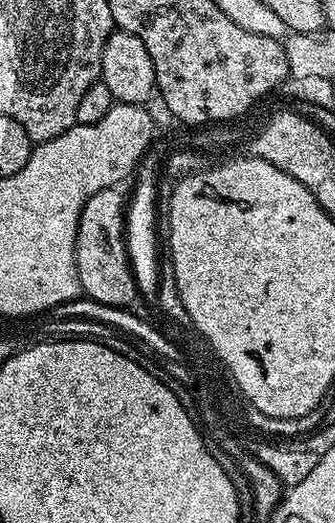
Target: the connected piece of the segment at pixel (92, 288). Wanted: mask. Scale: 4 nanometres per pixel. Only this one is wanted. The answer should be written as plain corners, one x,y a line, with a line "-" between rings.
120,187
108,188
87,198
87,206
83,206
77,227
75,262
81,291
88,299
106,303
107,306
128,308
139,293
133,267
129,264
129,249
125,246
127,200
121,197
121,191

